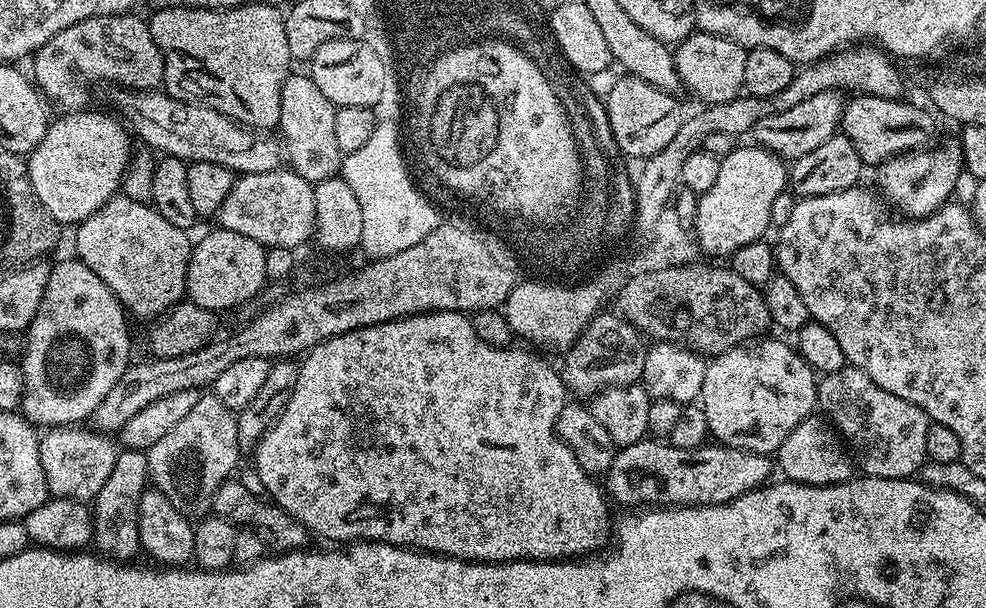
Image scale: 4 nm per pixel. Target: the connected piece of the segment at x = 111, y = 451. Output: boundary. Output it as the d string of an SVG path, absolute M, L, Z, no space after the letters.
M88 426L50 428L40 436L40 457L42 470L46 473L46 486L57 500L95 501L98 490L106 486L106 480L114 471L117 455L117 441L111 435L93 432Z

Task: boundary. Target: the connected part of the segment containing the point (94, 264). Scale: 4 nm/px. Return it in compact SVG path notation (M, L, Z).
M117 194L82 221L75 232L75 255L110 286L133 317L151 321L185 299L193 241L188 241L185 229L170 226L151 204L130 202L130 198Z

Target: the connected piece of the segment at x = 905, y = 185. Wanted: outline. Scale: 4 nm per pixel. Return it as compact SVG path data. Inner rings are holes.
M955 139L948 140L937 148L932 147L925 147L919 152L904 152L901 156L891 156L879 165L877 172L880 173L876 176L875 187L879 195L901 217L922 220L931 212L936 212L953 199L952 191L955 190L960 176L965 175L962 150Z

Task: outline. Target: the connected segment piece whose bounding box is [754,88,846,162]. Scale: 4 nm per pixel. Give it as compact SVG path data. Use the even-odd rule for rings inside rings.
M835 88L822 90L814 94L814 98L806 98L806 102L798 102L798 106L790 106L790 110L777 112L775 116L767 116L760 121L754 129L755 143L788 162L802 158L802 154L810 154L810 150L817 149L822 142L837 135L845 103L843 91Z

